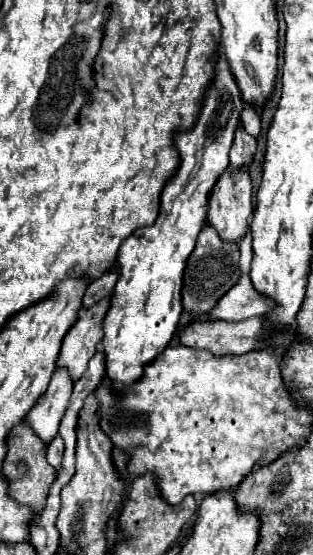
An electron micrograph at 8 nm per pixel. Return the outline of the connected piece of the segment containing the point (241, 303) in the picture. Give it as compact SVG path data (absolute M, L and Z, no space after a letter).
M249 232L243 238L243 242L239 242L239 250L238 265L241 268L241 278L227 294L223 294L223 298L219 298L219 302L213 306L213 310L207 312L209 320L227 320L227 322L237 320L239 322L239 320L245 320L251 316L267 314L273 306L269 302L269 298L263 298L261 294L257 294L257 290L251 284L249 273L253 250L252 236Z

